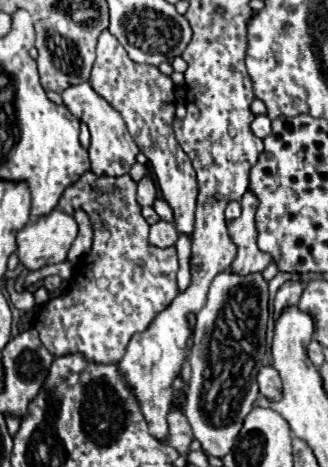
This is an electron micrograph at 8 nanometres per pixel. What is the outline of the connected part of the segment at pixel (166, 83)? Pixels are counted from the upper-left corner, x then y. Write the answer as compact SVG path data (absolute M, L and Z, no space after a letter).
M104 30L98 38L96 48L96 62L90 76L90 86L114 108L122 114L130 136L138 144L140 152L148 158L150 170L156 176L160 192L164 200L174 210L174 220L178 232L192 234L194 230L194 210L196 210L196 196L198 196L198 180L196 172L180 148L176 134L174 134L174 108L176 108L176 94L172 78L164 76L158 68L150 64L134 64L120 42Z

